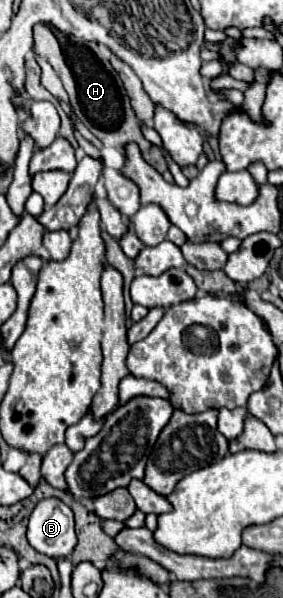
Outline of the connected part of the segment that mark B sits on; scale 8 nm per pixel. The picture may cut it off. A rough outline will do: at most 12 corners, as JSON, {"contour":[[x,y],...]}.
{"contour":[[40,499],[26,539],[52,559],[76,545],[72,509]]}

